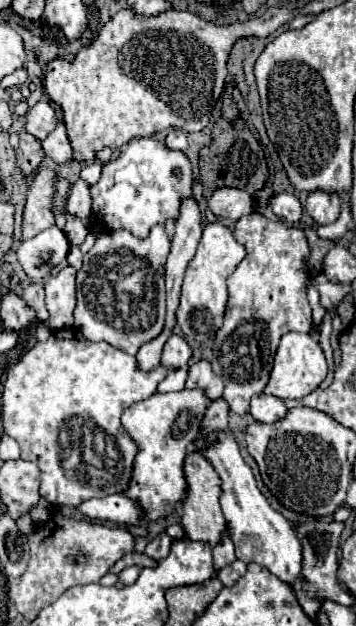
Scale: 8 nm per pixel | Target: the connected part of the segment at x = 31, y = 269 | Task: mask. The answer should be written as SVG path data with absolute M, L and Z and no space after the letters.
M50 226L30 240L24 240L16 254L22 270L32 282L42 282L52 270L66 260L70 244L58 226Z

